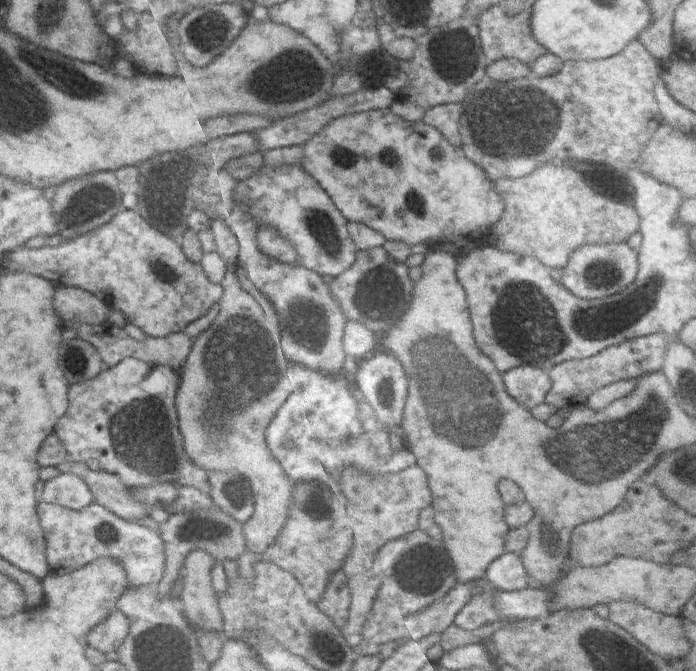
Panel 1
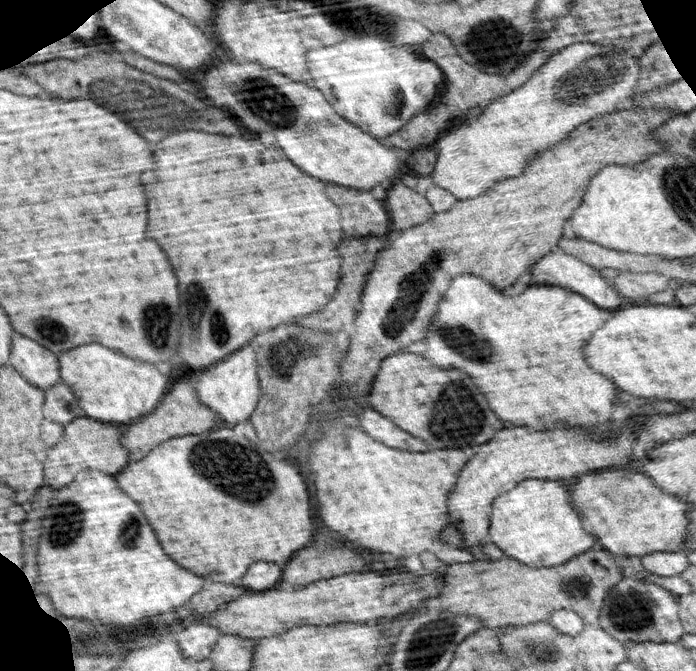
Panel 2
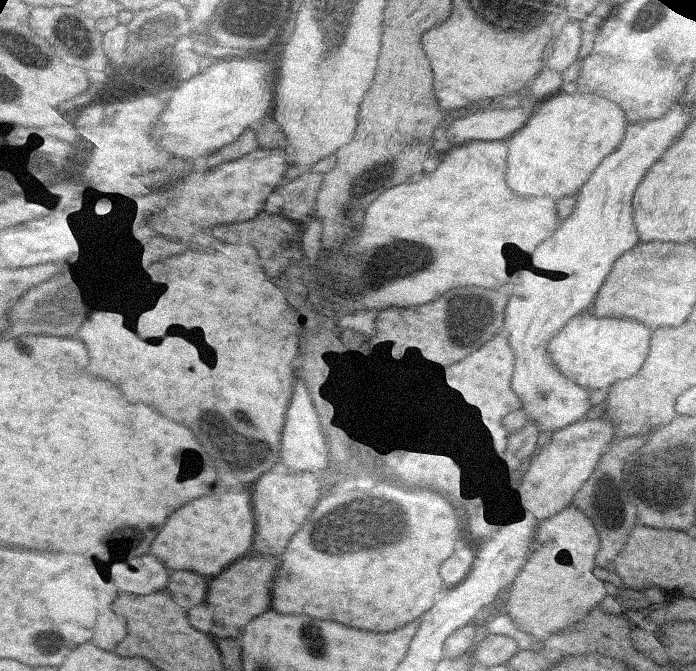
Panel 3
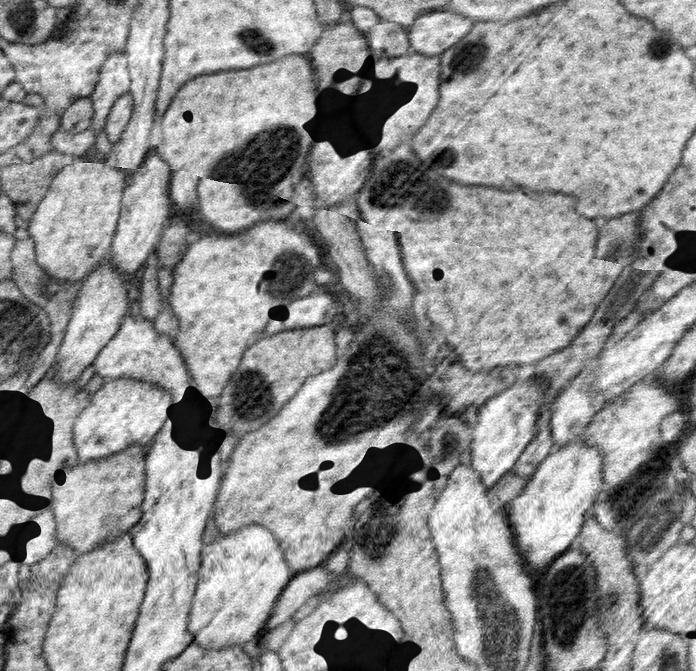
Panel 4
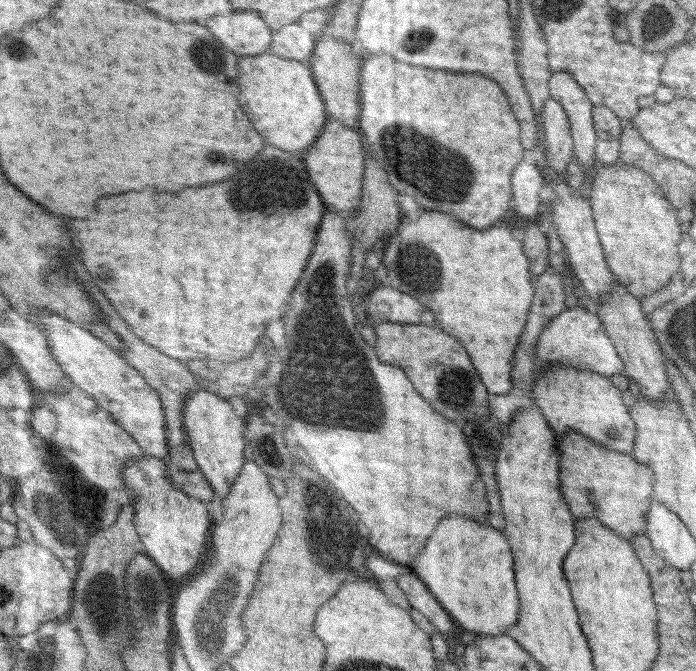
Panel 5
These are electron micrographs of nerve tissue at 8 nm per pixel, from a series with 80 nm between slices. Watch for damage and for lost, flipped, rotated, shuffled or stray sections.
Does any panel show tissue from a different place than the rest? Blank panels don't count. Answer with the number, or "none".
1

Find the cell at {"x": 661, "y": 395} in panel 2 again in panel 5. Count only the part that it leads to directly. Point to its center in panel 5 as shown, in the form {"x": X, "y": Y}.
{"x": 465, "y": 566}

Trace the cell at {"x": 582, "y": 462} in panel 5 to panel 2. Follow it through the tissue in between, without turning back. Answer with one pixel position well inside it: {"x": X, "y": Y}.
{"x": 602, "y": 500}

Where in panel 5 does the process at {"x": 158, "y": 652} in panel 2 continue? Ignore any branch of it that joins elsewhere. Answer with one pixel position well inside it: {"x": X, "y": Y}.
{"x": 562, "y": 88}

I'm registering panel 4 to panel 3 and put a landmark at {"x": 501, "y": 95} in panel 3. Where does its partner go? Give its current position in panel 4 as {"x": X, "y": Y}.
{"x": 311, "y": 617}

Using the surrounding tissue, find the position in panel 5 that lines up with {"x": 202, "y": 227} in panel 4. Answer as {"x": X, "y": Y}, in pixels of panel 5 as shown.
{"x": 509, "y": 224}

